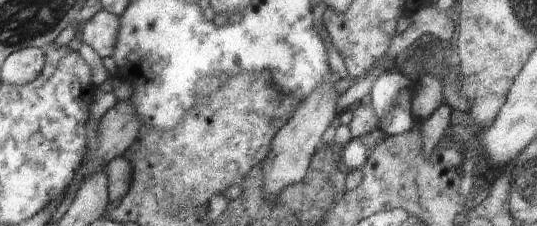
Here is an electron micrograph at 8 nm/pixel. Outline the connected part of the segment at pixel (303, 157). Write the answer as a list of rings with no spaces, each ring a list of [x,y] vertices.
[[[330,73],[330,76],[302,101],[302,106],[297,108],[290,122],[287,122],[273,138],[273,152],[261,164],[265,192],[268,197],[275,197],[285,186],[301,181],[309,172],[310,158],[314,157],[316,148],[319,148],[318,142],[324,130],[336,118],[336,104],[338,104],[338,98],[342,96],[342,93],[336,89],[338,80],[340,80],[338,74],[334,74],[333,77]]]

